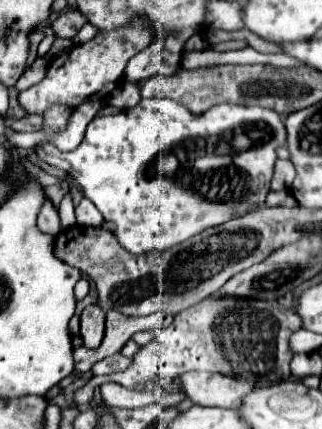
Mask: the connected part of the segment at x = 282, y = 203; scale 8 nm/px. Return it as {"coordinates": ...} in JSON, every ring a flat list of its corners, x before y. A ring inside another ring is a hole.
{"coordinates":[[270,191,269,197,267,197,267,207,295,207,297,206,297,200,293,197,290,191]]}

